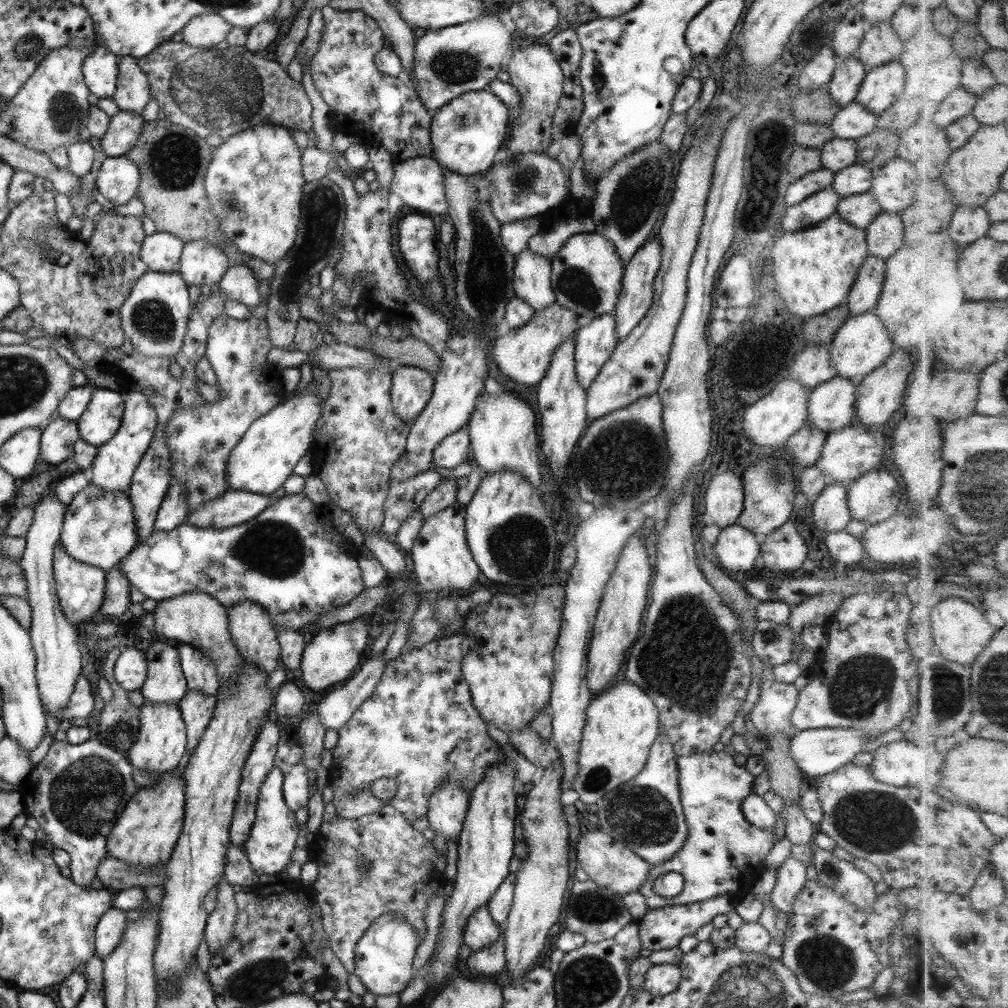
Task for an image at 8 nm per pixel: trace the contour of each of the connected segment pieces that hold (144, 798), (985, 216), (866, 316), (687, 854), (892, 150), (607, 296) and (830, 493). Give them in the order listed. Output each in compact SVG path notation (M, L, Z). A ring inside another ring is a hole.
M173 767L171 771L167 771L167 774L159 774L159 781L155 781L153 785L137 788L107 833L105 838L107 857L119 859L132 868L154 868L159 864L167 863L183 824L183 784L181 771L177 771L177 767Z
M961 206L956 208L950 227L946 230L954 237L960 249L967 248L972 242L987 237L991 218L985 206Z
M872 311L848 317L835 331L828 344L829 360L831 360L831 366L835 368L836 376L853 381L858 381L871 370L879 368L884 360L887 360L893 348L893 342L885 330L885 326Z
M713 749L705 752L695 753L687 756L678 756L675 758L677 765L677 786L679 798L684 814L684 820L688 827L687 839L683 847L675 853L673 858L666 860L658 866L650 866L646 880L637 892L643 896L647 909L662 908L664 905L685 905L699 903L703 900L713 899L717 896L727 896L730 903L737 905L749 886L760 877L765 871L763 858L769 853L769 850L775 844L775 833L773 829L759 829L751 826L741 810L741 803L745 797L753 793L753 780L755 777L746 769L743 770L741 765L735 764L713 764ZM669 873L677 873L684 879L682 892L671 899L665 899L656 896L652 892L652 883L659 877Z
M879 129L865 136L859 136L855 139L856 162L871 170L883 166L887 161L896 157L898 137L898 133Z
M579 233L570 236L550 262L550 283L555 303L575 312L579 324L587 324L596 316L609 314L620 293L624 265L615 246L600 234Z
M833 482L825 485L812 502L813 524L823 530L823 534L840 532L851 520L847 510L847 484Z

